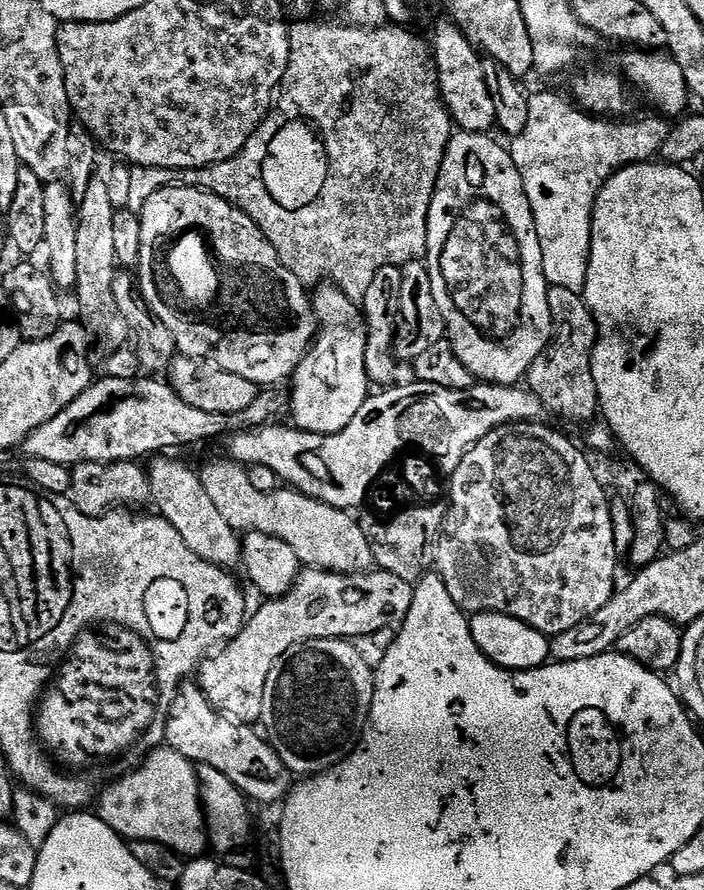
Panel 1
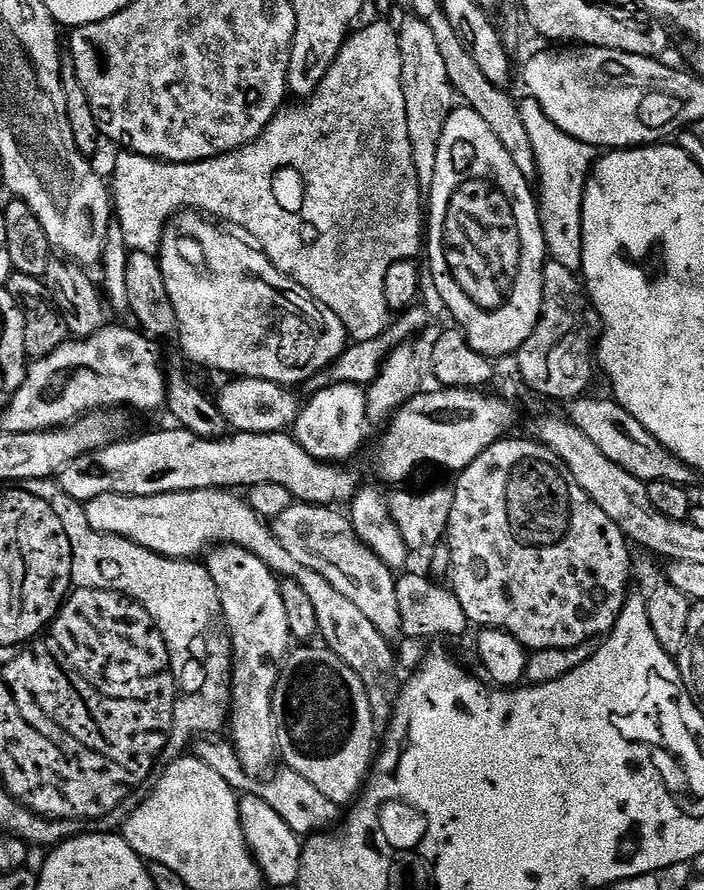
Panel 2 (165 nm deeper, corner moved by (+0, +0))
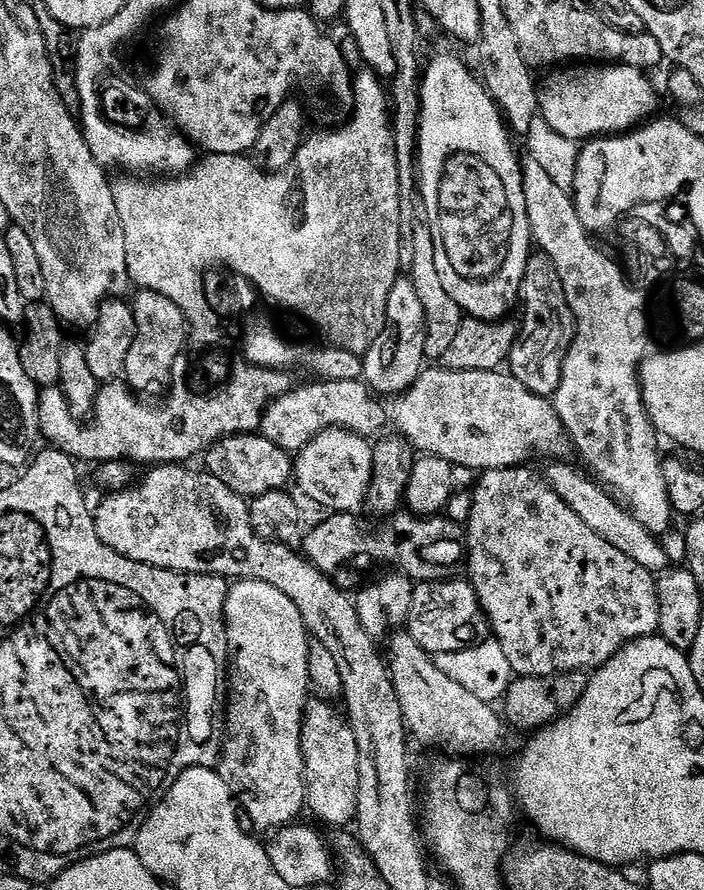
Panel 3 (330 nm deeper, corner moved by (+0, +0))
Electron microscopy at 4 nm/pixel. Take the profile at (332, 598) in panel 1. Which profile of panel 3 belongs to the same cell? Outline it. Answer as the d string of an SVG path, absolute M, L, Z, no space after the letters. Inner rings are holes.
M467 579L426 580L412 589L410 614L406 630L426 651L433 654L450 654L482 646L492 636L492 626L484 607L480 605L474 586Z

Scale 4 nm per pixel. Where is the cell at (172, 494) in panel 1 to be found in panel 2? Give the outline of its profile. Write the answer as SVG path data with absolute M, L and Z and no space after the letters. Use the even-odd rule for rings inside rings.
M233 544L213 547L207 553L206 567L210 578L214 578L214 586L220 595L227 635L232 637L232 703L230 705L232 736L230 735L230 740L248 775L260 778L269 771L267 768L278 760L276 746L278 717L272 709L272 699L276 684L280 680L280 669L290 652L288 644L293 643L292 631L286 622L286 606L282 606L280 580L276 573L262 562L262 558L250 554L244 548L236 548Z

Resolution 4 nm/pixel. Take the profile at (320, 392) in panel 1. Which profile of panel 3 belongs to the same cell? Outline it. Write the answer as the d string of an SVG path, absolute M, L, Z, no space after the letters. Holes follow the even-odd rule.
M331 428L318 433L294 460L294 484L329 513L359 513L365 507L372 481L374 454L372 444L346 428Z

